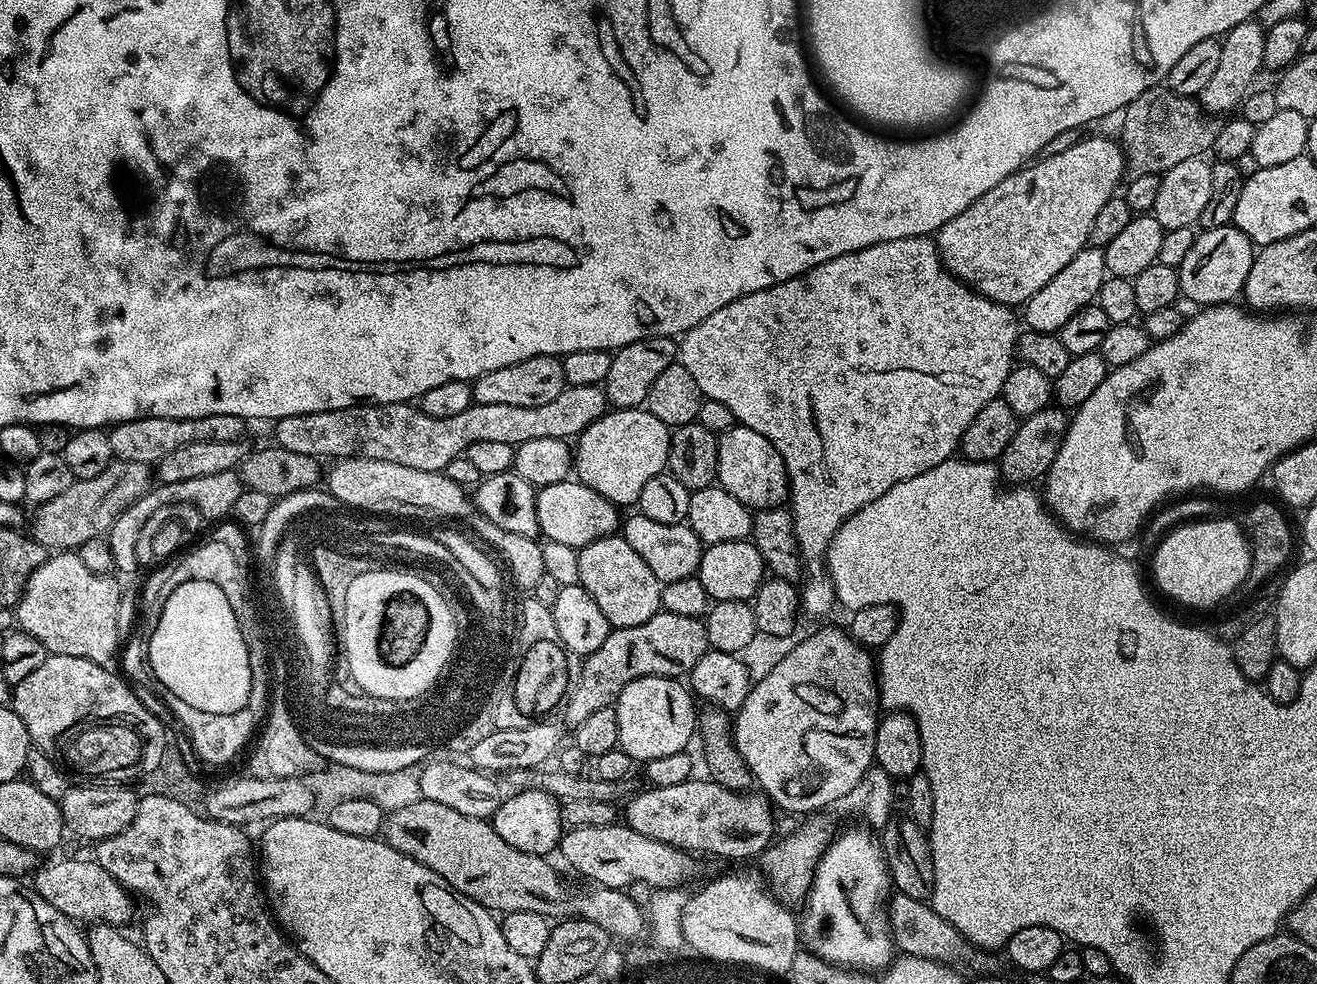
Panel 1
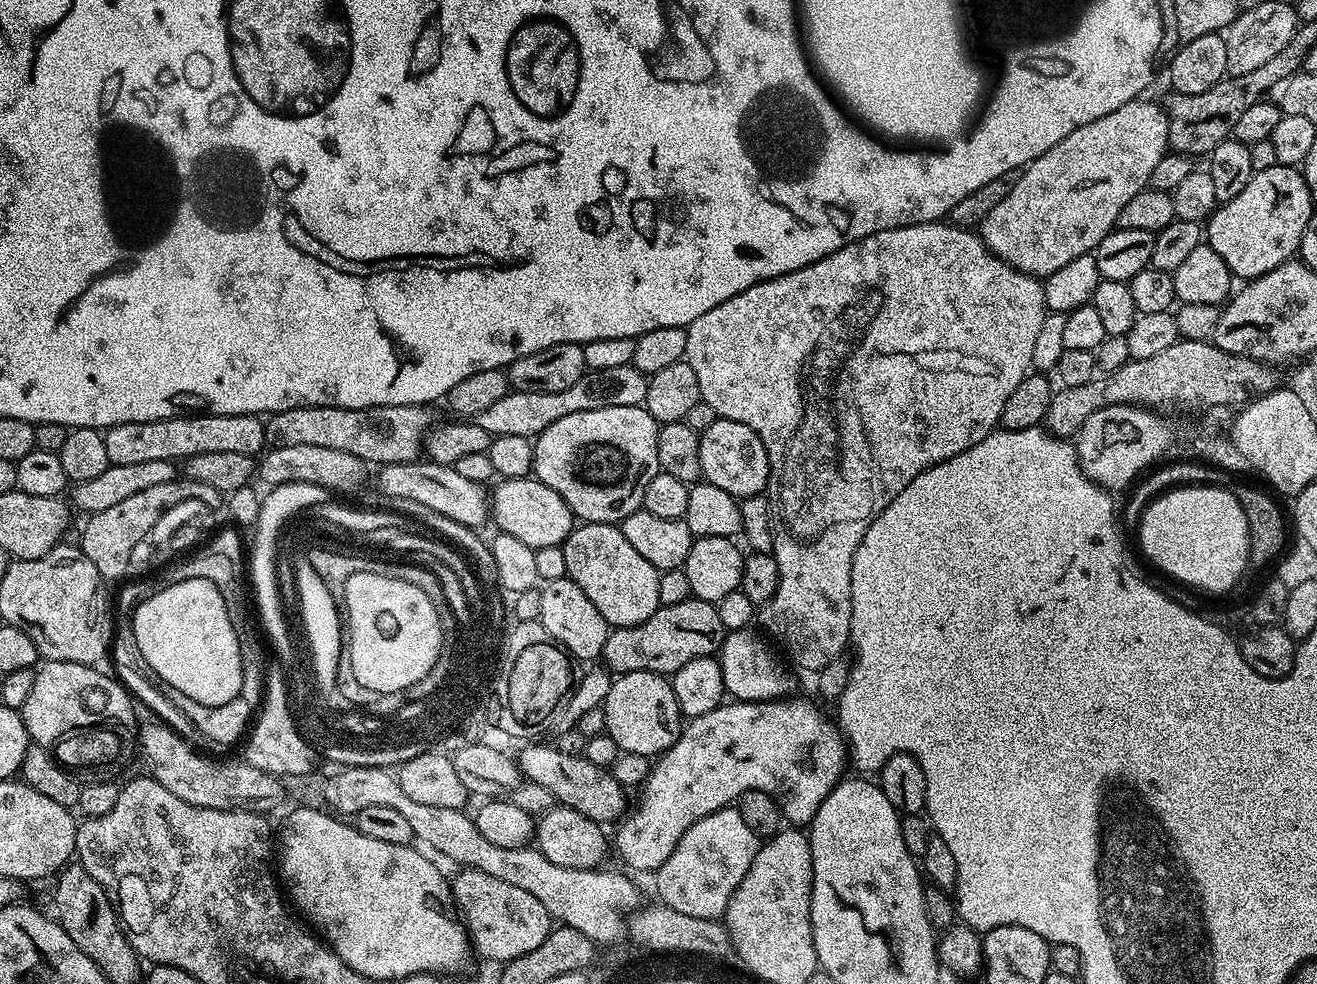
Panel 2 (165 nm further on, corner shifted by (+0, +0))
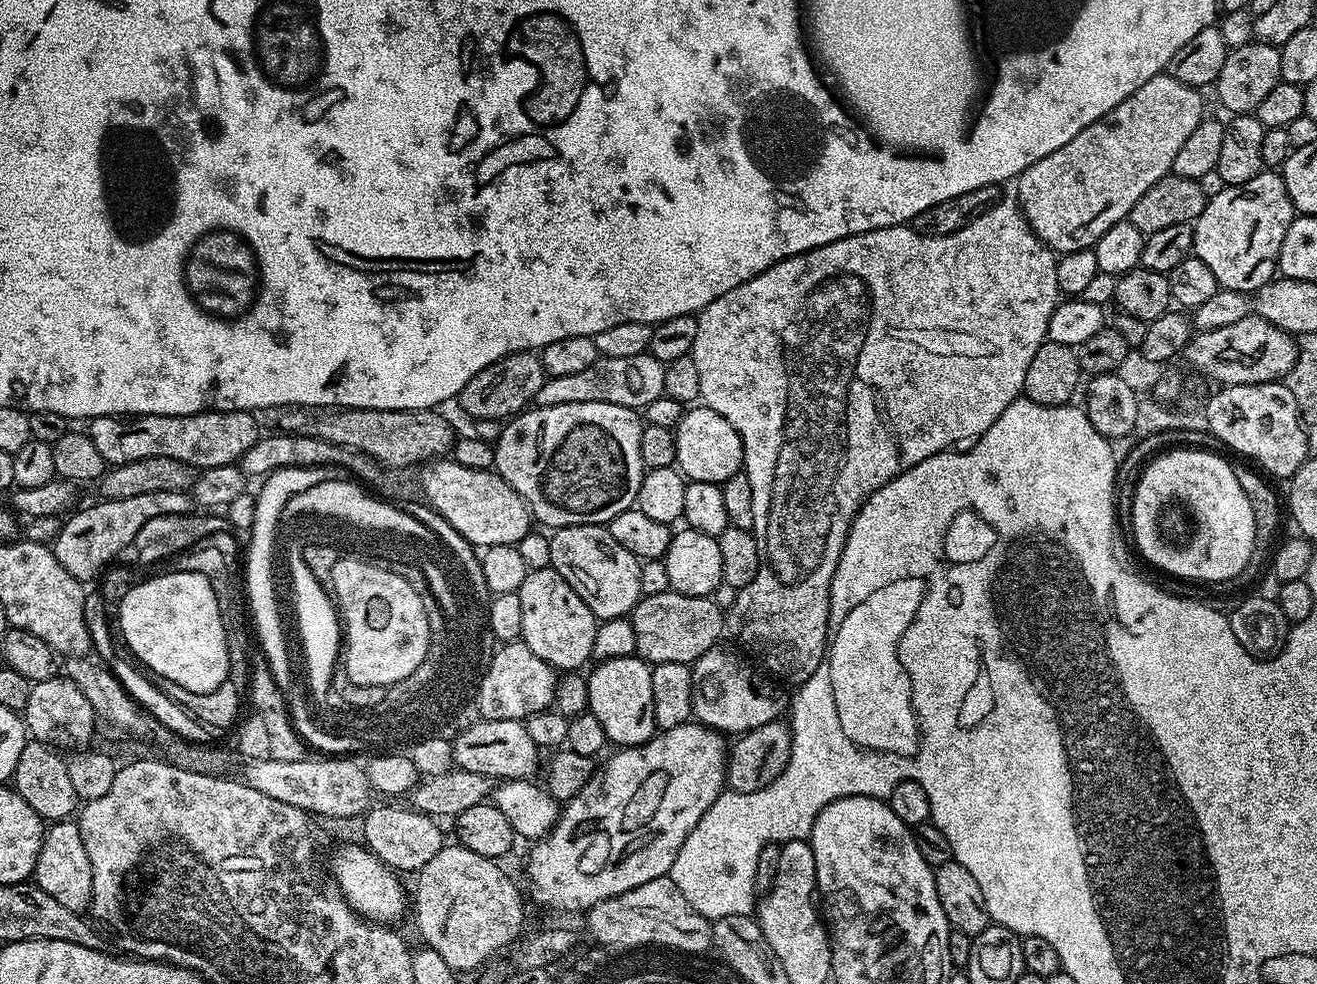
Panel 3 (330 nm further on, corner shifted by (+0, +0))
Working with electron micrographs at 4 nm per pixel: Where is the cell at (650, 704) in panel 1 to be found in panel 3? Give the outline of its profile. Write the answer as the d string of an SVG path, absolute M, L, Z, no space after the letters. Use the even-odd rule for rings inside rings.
M633 654L601 660L595 666L593 672L587 673L588 711L598 718L608 741L620 748L633 748L651 740L658 729L654 718L652 668L648 661Z

